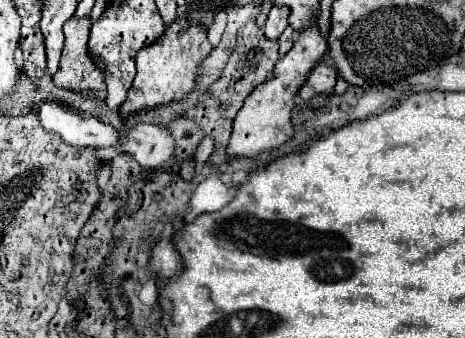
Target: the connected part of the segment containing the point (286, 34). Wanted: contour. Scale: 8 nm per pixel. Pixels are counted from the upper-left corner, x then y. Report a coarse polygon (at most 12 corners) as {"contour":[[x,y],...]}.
{"contour":[[288,26],[278,38],[280,56],[284,56],[294,44],[294,30]]}

